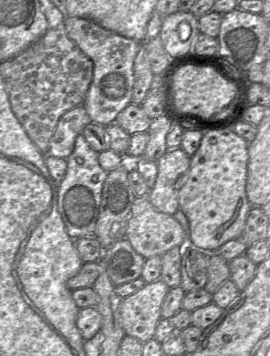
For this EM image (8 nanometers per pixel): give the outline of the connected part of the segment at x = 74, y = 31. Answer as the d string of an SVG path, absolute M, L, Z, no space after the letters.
M66 16L63 23L69 38L93 62L93 78L84 103L91 123L108 126L132 101L134 60L142 42L118 35L97 23L79 17Z

